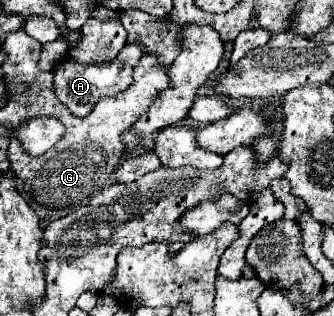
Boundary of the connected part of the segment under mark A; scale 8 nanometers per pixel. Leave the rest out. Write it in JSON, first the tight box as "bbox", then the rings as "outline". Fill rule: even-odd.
{"bbox":[54,43,142,117],"outline":[[[126,43],[124,49],[110,63],[104,63],[104,65],[76,63],[72,59],[66,59],[58,63],[58,67],[54,69],[54,93],[70,109],[72,115],[86,117],[100,97],[108,97],[108,95],[116,97],[132,83],[132,67],[140,59],[140,55],[142,55],[142,49],[138,45]]]}

